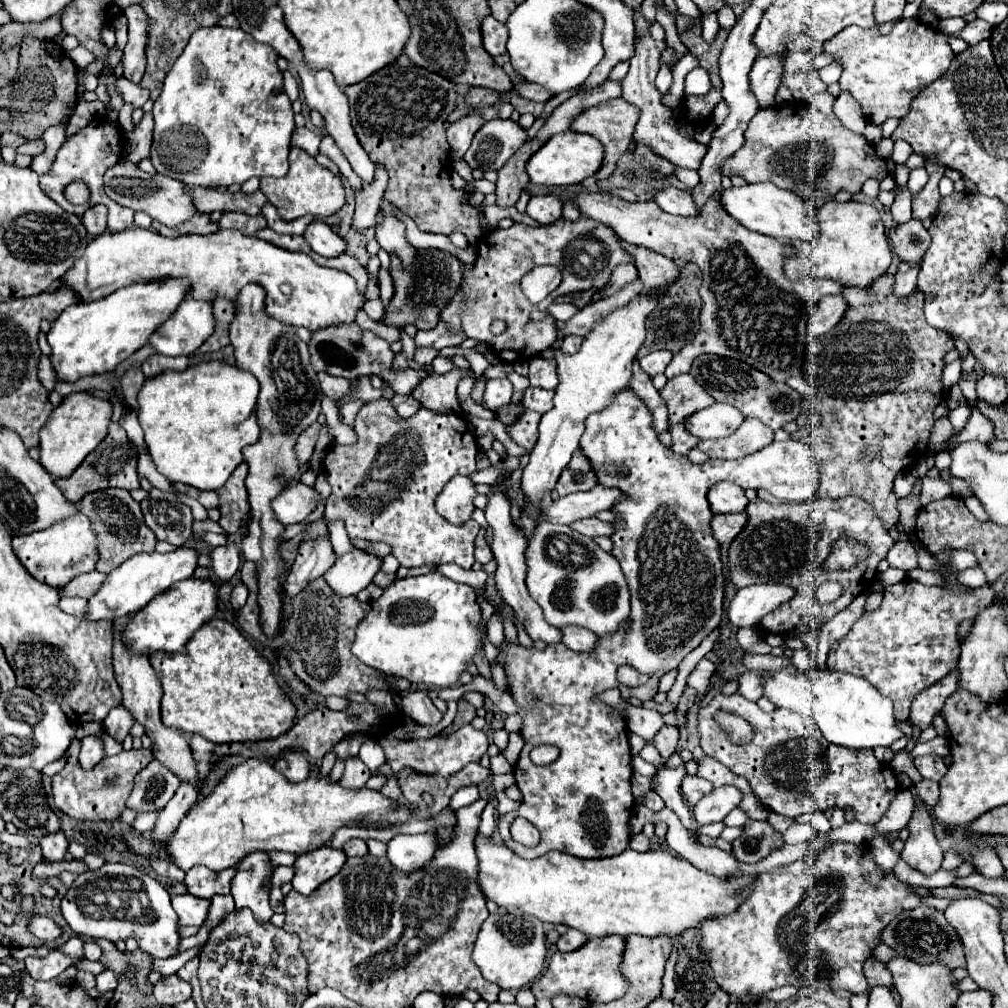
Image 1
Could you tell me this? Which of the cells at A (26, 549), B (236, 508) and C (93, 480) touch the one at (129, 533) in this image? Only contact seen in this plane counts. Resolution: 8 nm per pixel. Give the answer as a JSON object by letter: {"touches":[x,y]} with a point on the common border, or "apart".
{"A":{"touches":[94,534]},"B":"apart","C":{"touches":[103,489]}}

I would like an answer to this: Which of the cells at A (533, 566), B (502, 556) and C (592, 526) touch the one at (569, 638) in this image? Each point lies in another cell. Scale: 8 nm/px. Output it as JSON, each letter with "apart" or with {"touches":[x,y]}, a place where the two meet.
{"A":{"touches":[581,626]},"B":{"touches":[561,635]},"C":"apart"}

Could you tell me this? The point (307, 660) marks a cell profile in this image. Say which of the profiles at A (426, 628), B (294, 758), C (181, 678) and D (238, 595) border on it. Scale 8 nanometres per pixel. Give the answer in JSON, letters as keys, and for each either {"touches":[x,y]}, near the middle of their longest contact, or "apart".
{"A":{"touches":[356,656]},"B":"apart","C":{"touches":[242,630]},"D":{"touches":[247,597]}}

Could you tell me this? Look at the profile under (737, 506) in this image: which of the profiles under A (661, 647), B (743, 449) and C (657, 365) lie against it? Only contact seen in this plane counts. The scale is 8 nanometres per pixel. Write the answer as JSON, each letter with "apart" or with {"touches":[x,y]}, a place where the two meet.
{"A":{"touches":[715,484]},"B":"apart","C":"apart"}

